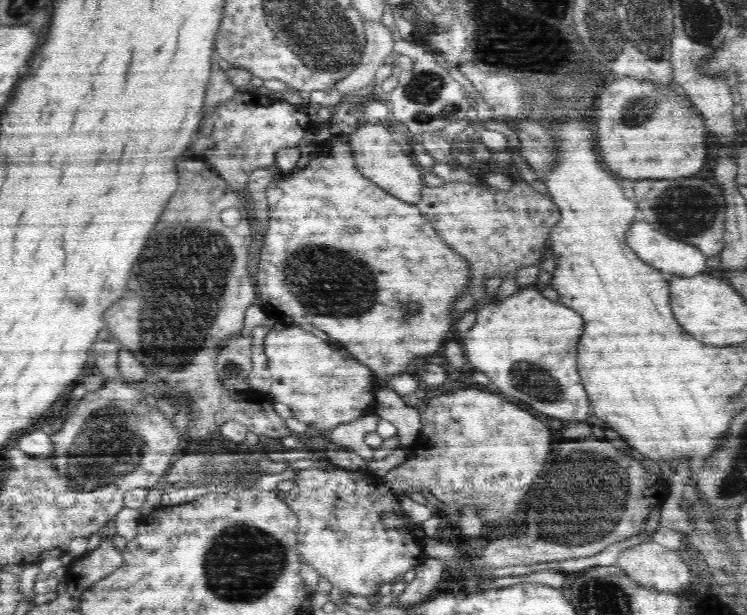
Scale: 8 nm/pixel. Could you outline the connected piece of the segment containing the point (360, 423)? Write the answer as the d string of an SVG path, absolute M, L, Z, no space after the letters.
M360 419L354 420L350 424L340 424L332 430L327 441L340 446L340 448L352 450L354 454L358 454L360 458L370 462L373 460L374 449L366 444L364 436L371 427L370 421Z

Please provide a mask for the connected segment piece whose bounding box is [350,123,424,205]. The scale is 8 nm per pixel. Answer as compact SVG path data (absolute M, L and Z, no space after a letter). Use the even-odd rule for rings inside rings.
M360 124L362 128L358 128L352 136L352 150L354 150L354 160L356 160L356 168L360 170L360 174L364 174L366 178L370 178L372 182L380 184L380 188L384 188L386 192L392 192L394 196L400 196L400 200L408 201L410 204L417 204L421 198L422 175L424 170L421 166L414 166L411 156L402 150L402 146L394 142L389 128L381 124Z

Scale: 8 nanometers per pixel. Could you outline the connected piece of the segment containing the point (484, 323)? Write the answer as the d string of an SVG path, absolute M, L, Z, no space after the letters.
M526 288L504 300L502 304L476 308L476 313L476 324L468 330L466 336L459 337L466 358L473 368L487 375L504 396L512 396L510 400L518 400L516 404L526 404L540 414L560 420L587 420L590 416L590 402L582 386L580 374L576 372L576 336L580 336L580 324L584 324L578 312L568 310L564 304L546 300L534 288Z

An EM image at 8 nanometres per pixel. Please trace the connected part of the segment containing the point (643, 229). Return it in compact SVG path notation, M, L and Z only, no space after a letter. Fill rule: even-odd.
M632 221L630 224L634 224L634 226L630 226L626 230L625 242L628 243L628 246L638 257L657 268L665 278L668 279L672 276L696 276L697 273L707 272L706 258L704 258L704 253L698 250L698 248L665 236L663 233L652 228L651 224L648 224L647 221Z

